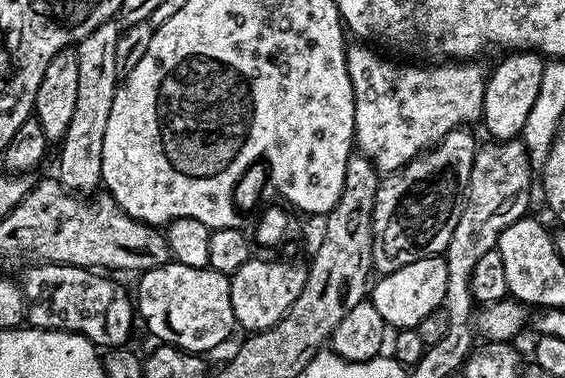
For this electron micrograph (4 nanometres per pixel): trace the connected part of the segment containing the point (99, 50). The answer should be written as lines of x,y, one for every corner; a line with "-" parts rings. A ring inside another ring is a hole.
111,19
98,26
98,30
79,37
75,45
78,98
74,101
74,118
70,118
70,126
66,126
66,134
58,142
60,161
55,172
60,183
72,194
92,194
102,184
102,141
106,138
106,122
110,122
110,106
114,106
118,87
116,55
121,31
121,25

